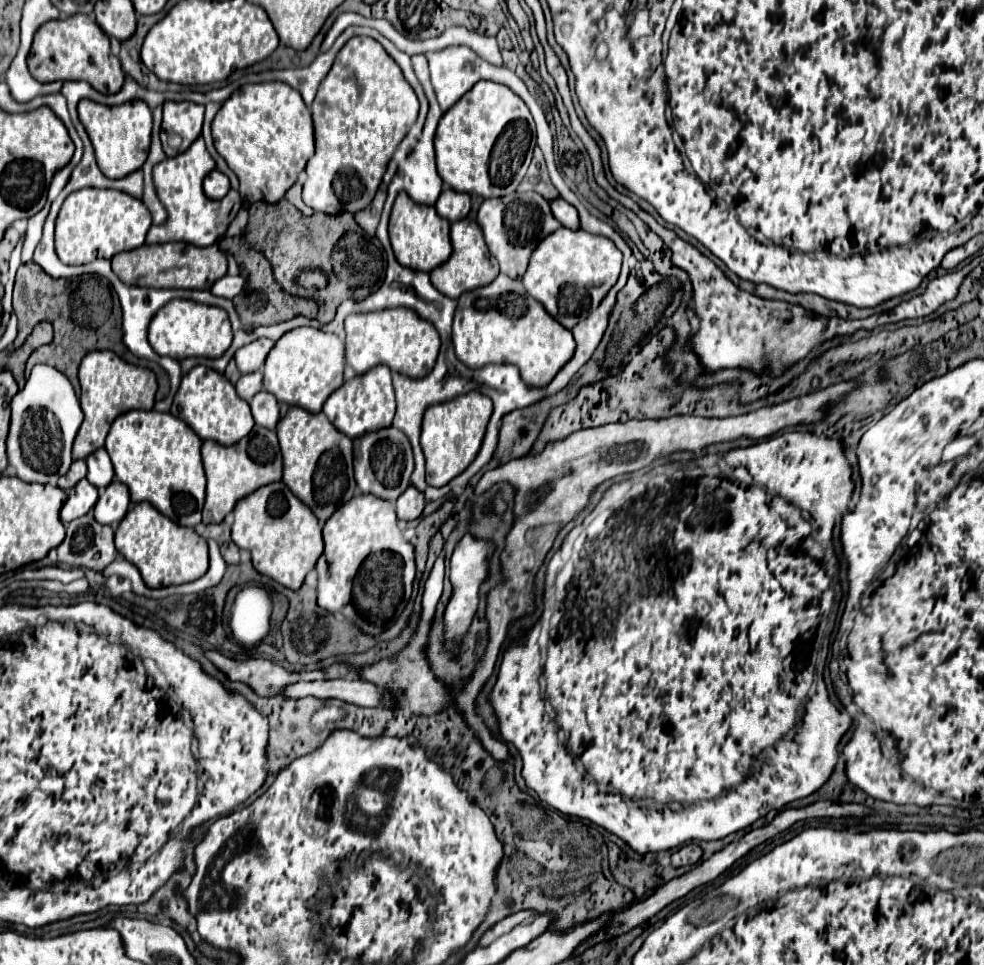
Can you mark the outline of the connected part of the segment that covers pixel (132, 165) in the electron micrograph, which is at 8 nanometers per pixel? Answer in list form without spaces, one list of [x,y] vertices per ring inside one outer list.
[[[83,99],[77,107],[77,113],[93,143],[97,165],[105,177],[121,179],[123,175],[141,169],[151,145],[151,109],[143,101],[129,101],[117,107],[107,107]]]

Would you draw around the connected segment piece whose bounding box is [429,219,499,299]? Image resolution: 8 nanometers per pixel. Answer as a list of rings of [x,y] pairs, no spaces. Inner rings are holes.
[[[461,219],[461,221],[451,223],[451,245],[453,245],[451,257],[441,267],[437,267],[429,273],[433,287],[437,287],[437,291],[441,291],[443,295],[457,299],[461,293],[487,285],[499,275],[499,263],[497,263],[497,259],[493,259],[489,255],[489,249],[483,241],[481,227],[475,221]]]

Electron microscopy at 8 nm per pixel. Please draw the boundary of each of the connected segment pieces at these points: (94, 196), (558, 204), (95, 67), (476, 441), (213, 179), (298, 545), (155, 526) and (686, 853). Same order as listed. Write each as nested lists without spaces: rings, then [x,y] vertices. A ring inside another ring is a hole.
[[[79,189],[71,193],[55,223],[55,251],[65,265],[85,265],[97,257],[111,259],[121,251],[137,249],[145,243],[151,227],[151,213],[147,207],[117,189]]]
[[[559,197],[559,199],[551,201],[551,211],[553,211],[555,219],[557,219],[563,227],[567,227],[567,229],[579,229],[577,209],[575,209],[571,203],[567,203],[565,199]]]
[[[73,15],[67,19],[47,21],[33,39],[27,57],[31,75],[41,83],[51,81],[87,81],[103,95],[117,93],[123,85],[123,69],[119,59],[109,49],[109,37],[87,15]]]
[[[477,391],[459,395],[453,401],[431,405],[425,411],[423,429],[421,429],[421,449],[425,455],[427,485],[443,487],[453,477],[457,477],[459,473],[463,473],[469,467],[469,463],[479,453],[491,411],[493,411],[491,399]]]
[[[215,169],[203,179],[203,191],[209,199],[223,199],[229,191],[229,179]]]
[[[269,483],[237,503],[233,509],[235,521],[231,527],[231,539],[239,549],[251,553],[255,571],[277,581],[287,589],[299,589],[305,575],[315,567],[319,555],[323,553],[321,525],[313,511],[305,507],[285,483]]]
[[[139,503],[123,517],[115,531],[115,547],[141,571],[145,585],[153,589],[195,581],[205,575],[209,565],[207,541],[193,529],[181,527],[169,517],[161,515],[151,503]]]
[[[685,845],[679,851],[671,855],[673,867],[685,867],[685,865],[697,865],[701,859],[701,849],[697,845]]]

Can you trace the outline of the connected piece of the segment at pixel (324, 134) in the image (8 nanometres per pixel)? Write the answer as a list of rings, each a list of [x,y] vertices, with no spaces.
[[[349,39],[337,53],[335,63],[329,75],[325,77],[325,83],[321,83],[321,87],[317,89],[317,99],[311,105],[311,113],[315,123],[315,155],[307,161],[307,181],[303,185],[305,205],[325,215],[339,215],[345,211],[357,213],[369,207],[383,179],[389,159],[417,121],[419,113],[417,95],[405,81],[399,65],[375,39]]]

